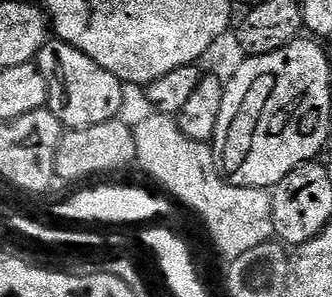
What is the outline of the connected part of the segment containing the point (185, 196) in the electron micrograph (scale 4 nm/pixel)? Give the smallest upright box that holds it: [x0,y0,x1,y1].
[133,111,273,259]

